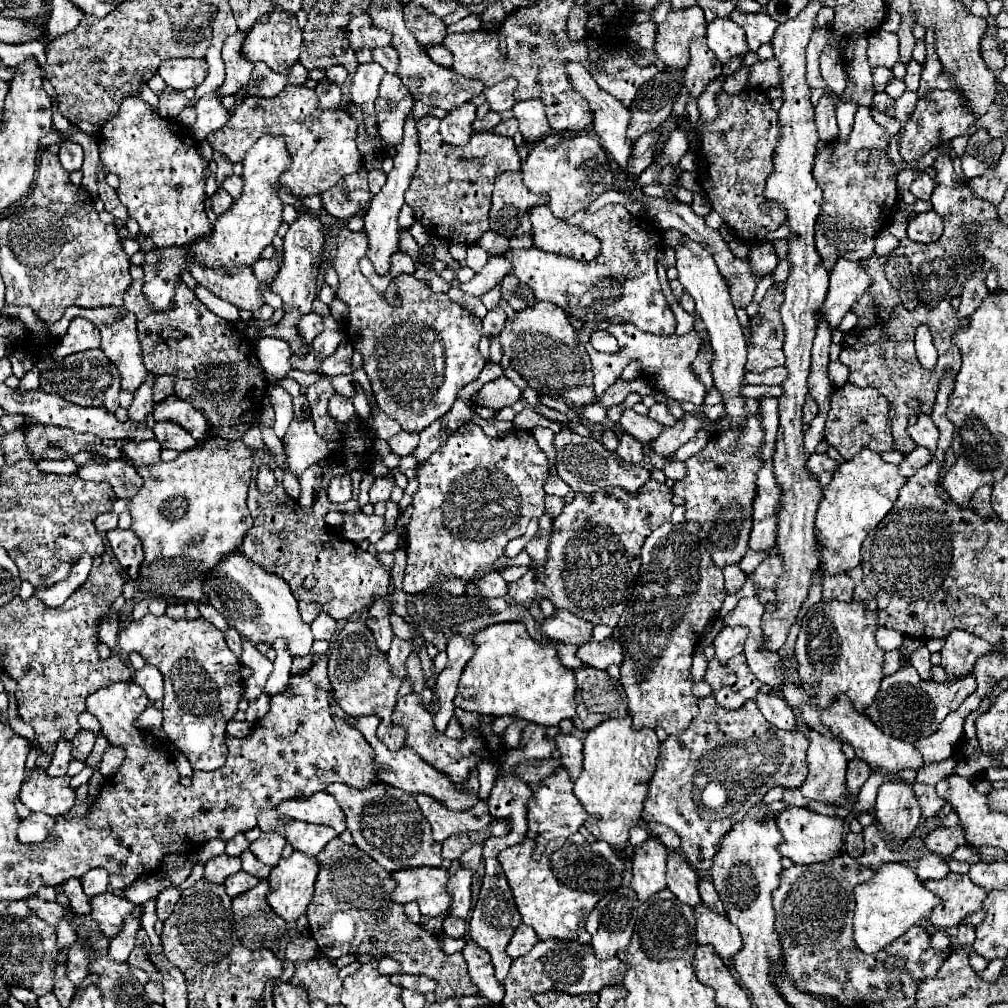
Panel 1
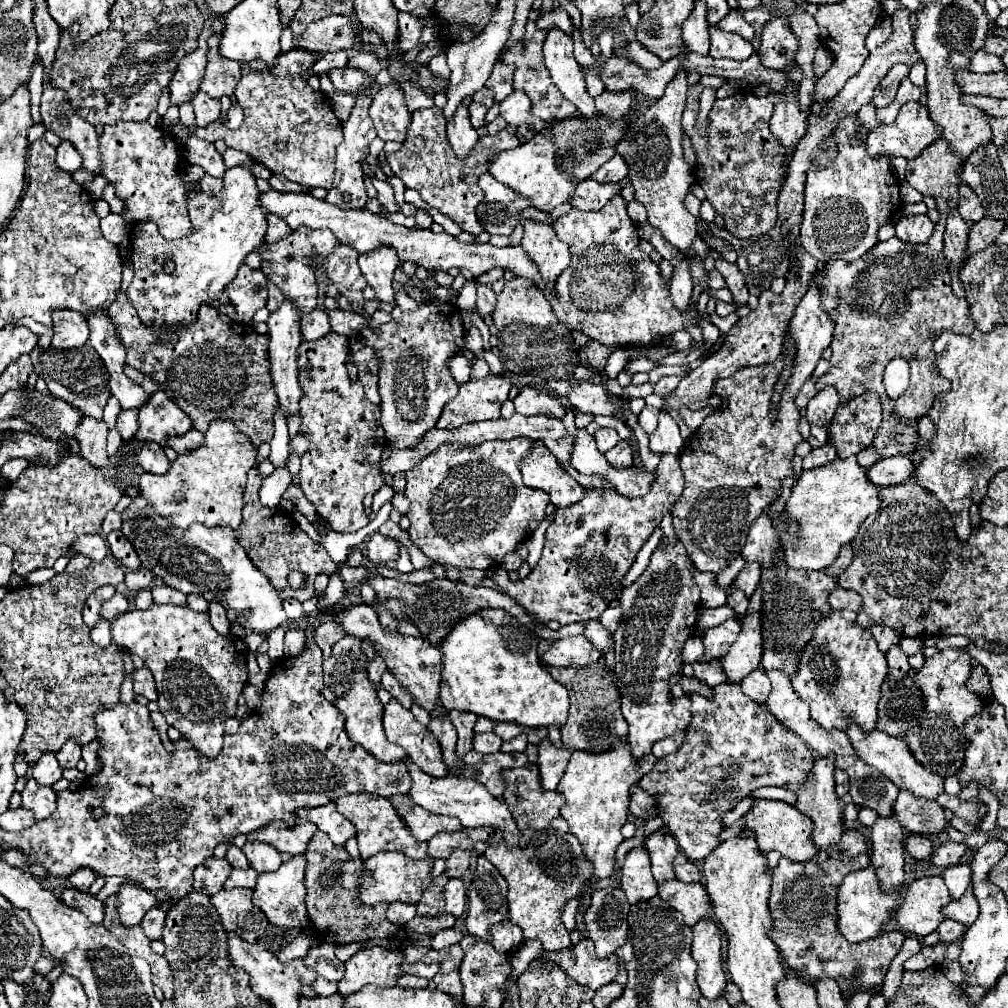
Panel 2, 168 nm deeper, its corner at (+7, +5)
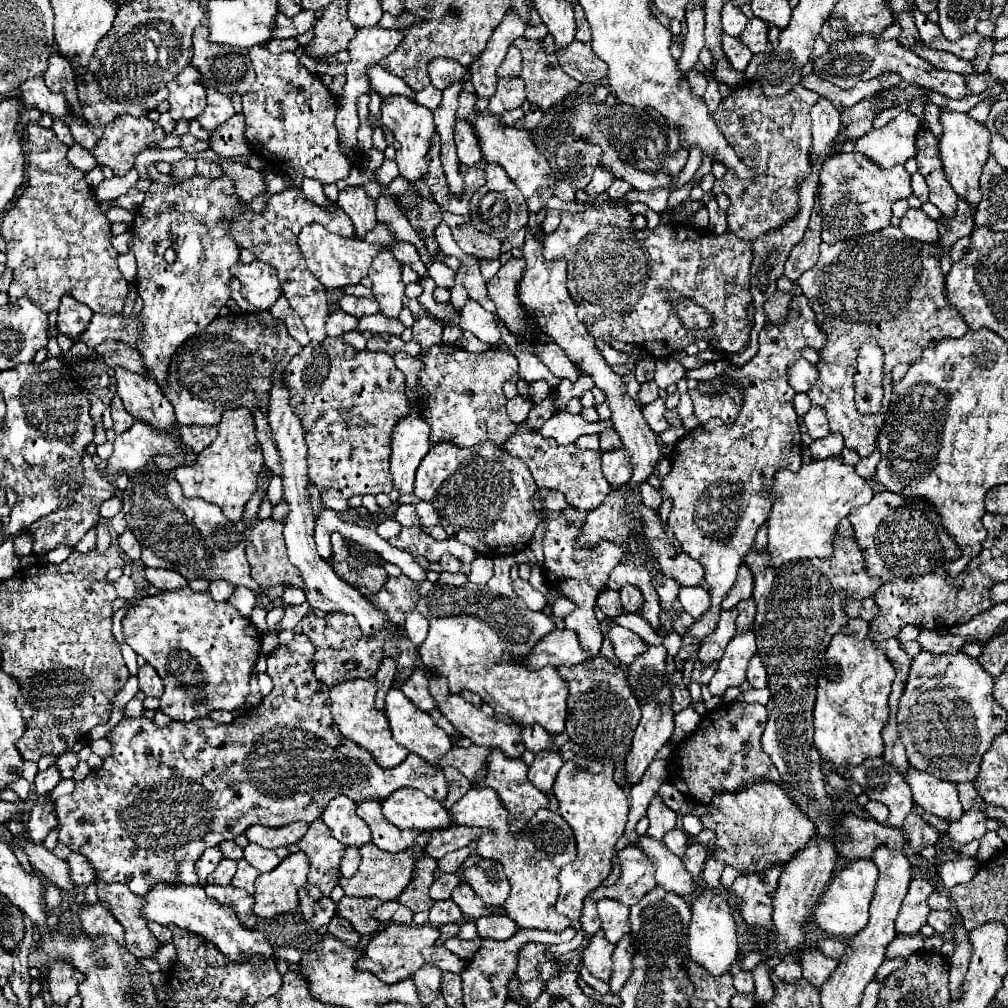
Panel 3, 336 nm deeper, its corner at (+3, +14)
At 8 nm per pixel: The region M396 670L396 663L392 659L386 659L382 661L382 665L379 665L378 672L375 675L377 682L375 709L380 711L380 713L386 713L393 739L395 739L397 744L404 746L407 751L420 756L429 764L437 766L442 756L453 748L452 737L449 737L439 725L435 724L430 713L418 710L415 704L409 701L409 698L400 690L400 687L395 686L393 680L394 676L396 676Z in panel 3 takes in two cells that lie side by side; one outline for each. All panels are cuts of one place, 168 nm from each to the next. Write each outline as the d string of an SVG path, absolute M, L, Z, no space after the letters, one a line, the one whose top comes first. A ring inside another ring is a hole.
M386 659L382 661L382 665L379 665L378 672L376 672L377 693L374 706L380 713L386 713L386 692L395 687L393 680L396 670L396 663L392 659Z
M395 686L386 693L386 718L389 720L395 742L407 748L410 753L420 756L429 764L437 766L442 756L453 748L452 737L449 737L439 725L435 724L430 713L418 710L415 704L409 701L409 698L400 690L400 687Z

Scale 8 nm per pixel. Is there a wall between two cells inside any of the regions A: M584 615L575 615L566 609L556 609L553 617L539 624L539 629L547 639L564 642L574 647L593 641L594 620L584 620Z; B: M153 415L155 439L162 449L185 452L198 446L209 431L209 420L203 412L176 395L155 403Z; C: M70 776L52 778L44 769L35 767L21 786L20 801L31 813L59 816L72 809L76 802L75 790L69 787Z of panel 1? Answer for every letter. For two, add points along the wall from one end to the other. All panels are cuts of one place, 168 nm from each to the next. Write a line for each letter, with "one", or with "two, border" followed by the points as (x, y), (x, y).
A: one
B: two, border (155, 422), (163, 420), (173, 421), (184, 427), (198, 441)
C: one

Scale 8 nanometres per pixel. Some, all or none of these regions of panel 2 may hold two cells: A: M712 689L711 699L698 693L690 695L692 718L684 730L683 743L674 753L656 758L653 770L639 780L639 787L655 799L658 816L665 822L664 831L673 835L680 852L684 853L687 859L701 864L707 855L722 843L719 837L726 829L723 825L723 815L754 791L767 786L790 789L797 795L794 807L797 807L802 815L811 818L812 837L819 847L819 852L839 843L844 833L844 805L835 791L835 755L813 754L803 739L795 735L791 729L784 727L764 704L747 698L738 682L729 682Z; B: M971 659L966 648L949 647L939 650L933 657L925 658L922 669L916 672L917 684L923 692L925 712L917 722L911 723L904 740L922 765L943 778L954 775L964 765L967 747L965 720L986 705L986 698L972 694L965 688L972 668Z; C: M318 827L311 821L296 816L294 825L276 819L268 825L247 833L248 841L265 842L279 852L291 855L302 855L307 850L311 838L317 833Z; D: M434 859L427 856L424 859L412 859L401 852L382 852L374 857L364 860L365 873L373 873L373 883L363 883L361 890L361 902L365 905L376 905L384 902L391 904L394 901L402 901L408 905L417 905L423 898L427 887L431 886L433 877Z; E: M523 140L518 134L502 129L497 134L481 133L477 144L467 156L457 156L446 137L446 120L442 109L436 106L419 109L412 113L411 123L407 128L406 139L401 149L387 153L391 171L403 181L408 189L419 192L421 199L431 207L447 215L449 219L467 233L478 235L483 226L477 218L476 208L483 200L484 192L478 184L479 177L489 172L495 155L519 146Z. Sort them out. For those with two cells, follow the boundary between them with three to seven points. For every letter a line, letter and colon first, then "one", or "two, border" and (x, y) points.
A: two, border (815, 755), (810, 768), (795, 793)
B: one
C: one
D: one
E: one

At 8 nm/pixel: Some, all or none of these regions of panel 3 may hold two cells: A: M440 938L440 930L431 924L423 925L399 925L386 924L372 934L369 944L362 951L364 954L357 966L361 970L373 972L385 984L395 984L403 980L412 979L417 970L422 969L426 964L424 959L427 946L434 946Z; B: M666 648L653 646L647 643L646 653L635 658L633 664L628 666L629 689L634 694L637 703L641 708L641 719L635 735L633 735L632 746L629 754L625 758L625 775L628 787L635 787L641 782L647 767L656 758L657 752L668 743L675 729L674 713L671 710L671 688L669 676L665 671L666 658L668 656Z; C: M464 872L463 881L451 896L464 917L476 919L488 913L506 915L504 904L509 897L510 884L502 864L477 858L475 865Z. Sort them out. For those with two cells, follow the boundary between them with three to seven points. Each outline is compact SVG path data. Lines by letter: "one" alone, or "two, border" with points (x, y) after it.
A: one
B: one
C: two, border (461, 881), (466, 883), (488, 905), (503, 906)

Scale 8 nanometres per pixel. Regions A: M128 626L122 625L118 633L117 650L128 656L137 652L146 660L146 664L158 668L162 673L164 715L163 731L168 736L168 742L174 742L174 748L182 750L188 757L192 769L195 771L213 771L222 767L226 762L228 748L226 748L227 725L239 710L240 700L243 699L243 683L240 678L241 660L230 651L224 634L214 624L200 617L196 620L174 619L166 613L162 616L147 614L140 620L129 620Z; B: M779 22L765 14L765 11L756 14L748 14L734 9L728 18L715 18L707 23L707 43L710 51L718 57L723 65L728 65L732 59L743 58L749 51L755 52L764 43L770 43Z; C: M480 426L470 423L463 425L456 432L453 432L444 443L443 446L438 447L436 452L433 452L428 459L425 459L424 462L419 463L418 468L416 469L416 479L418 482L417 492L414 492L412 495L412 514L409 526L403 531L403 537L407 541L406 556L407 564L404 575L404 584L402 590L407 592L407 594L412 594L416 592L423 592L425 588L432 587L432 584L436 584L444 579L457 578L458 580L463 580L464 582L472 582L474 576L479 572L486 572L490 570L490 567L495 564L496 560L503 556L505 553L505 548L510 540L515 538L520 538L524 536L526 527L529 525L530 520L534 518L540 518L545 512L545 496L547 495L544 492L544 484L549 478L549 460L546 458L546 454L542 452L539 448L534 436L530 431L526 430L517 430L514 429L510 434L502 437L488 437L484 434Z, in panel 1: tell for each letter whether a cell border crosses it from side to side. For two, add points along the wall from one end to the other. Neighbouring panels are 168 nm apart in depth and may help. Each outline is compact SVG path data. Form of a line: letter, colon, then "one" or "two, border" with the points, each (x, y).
A: one
B: two, border (728, 17), (737, 23), (744, 32), (746, 47), (749, 50)
C: one

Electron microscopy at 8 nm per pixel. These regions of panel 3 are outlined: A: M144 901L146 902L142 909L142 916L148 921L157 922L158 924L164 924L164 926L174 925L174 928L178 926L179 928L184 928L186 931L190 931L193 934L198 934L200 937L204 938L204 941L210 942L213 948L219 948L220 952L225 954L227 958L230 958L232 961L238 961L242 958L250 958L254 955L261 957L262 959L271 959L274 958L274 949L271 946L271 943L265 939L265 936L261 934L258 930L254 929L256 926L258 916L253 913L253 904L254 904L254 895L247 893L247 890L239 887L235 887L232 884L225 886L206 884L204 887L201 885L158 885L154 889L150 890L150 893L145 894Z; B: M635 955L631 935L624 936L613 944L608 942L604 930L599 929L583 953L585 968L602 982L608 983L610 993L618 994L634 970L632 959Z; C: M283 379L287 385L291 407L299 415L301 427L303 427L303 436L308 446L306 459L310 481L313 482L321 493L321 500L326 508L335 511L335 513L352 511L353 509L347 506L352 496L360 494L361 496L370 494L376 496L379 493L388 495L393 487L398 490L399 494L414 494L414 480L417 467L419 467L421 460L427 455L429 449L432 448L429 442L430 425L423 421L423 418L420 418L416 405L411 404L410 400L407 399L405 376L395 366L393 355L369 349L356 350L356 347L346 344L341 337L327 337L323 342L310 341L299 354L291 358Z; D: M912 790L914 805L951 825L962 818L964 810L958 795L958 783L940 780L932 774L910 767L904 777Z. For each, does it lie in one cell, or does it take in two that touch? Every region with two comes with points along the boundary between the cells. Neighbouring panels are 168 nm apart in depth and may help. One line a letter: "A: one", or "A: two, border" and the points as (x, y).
A: two, border (204, 887), (204, 891), (210, 897), (227, 905), (242, 925), (253, 929)
B: two, border (616, 945), (610, 956), (611, 973), (608, 983)
C: two, border (411, 404), (408, 414), (392, 429), (389, 471), (394, 486)
D: one

